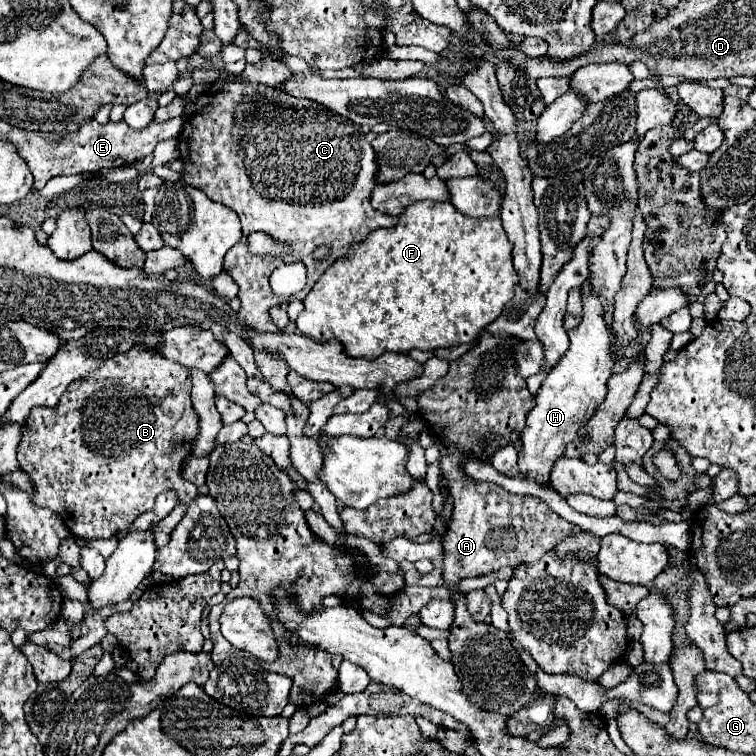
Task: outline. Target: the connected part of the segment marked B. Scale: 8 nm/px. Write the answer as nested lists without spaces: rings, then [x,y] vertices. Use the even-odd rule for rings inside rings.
[[[131,348],[129,352],[117,354],[111,360],[107,360],[99,370],[89,372],[87,376],[81,376],[75,382],[71,382],[67,392],[61,396],[61,402],[59,402],[57,408],[43,408],[43,406],[31,408],[31,414],[29,414],[25,426],[23,426],[23,438],[19,442],[17,460],[21,464],[21,470],[27,472],[31,482],[33,482],[33,494],[31,494],[33,504],[43,506],[43,508],[51,508],[59,518],[63,518],[69,532],[75,538],[83,538],[83,540],[97,540],[97,538],[117,536],[117,532],[123,532],[125,528],[129,528],[143,512],[153,510],[155,498],[161,492],[175,490],[177,496],[179,496],[179,502],[189,504],[197,496],[197,488],[191,482],[183,480],[181,468],[183,468],[183,462],[191,454],[191,444],[199,436],[199,420],[197,420],[197,414],[191,406],[189,392],[191,392],[191,380],[189,380],[189,370],[185,366],[175,364],[175,362],[163,358],[161,354],[155,354],[155,352],[147,352],[143,348]]]

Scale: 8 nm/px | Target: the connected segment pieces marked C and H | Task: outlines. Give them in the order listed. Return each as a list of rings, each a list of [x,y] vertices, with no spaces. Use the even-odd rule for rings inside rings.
[[[227,82],[223,88],[211,96],[211,108],[203,108],[185,122],[185,128],[179,136],[179,152],[183,160],[181,182],[191,184],[203,190],[213,202],[227,204],[233,212],[237,212],[243,224],[243,240],[239,240],[225,256],[225,272],[233,276],[239,286],[241,310],[239,322],[245,328],[257,332],[279,332],[267,310],[286,301],[277,296],[269,286],[269,276],[275,268],[285,262],[303,262],[307,269],[307,285],[294,298],[303,301],[312,290],[317,278],[327,270],[327,264],[333,264],[341,258],[351,244],[357,244],[367,238],[369,232],[377,228],[391,228],[399,218],[383,214],[371,206],[371,192],[377,186],[375,172],[375,150],[365,140],[361,126],[355,126],[351,120],[323,108],[323,104],[315,104],[313,100],[293,98],[279,88],[271,88],[265,84],[239,84]],[[251,232],[265,232],[271,238],[285,242],[291,246],[289,260],[273,258],[273,256],[255,256],[247,250],[247,236]],[[317,246],[327,246],[329,254],[325,260],[315,260],[313,252]]]
[[[589,282],[583,290],[583,320],[569,332],[571,346],[563,360],[545,376],[539,394],[535,396],[535,408],[529,412],[525,428],[521,430],[521,452],[519,452],[519,472],[521,476],[547,484],[555,460],[565,452],[565,446],[575,438],[577,430],[587,424],[595,414],[595,408],[605,400],[607,380],[611,378],[611,368],[615,360],[611,358],[611,334],[605,322],[605,312],[601,300],[589,292]]]

